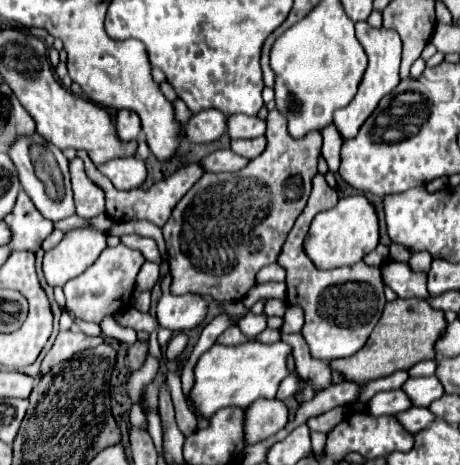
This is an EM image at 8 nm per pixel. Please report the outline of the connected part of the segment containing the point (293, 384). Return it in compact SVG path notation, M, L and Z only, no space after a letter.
M288 376L282 384L280 384L280 388L278 388L278 394L276 394L276 398L278 400L286 400L286 398L290 398L290 396L294 396L296 394L296 390L300 388L300 378L298 376Z

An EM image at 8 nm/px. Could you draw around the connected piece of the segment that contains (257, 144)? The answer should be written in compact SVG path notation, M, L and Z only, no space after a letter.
M266 136L260 138L244 138L244 140L232 140L232 150L240 152L240 156L248 156L250 160L260 156L266 148Z

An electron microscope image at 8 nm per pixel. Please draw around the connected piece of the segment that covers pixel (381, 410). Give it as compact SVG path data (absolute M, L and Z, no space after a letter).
M392 390L392 392L380 392L368 402L368 410L376 416L382 414L398 414L412 408L410 398L404 390Z

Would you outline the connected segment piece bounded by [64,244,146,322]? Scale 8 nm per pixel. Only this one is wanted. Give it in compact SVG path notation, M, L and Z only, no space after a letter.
M118 244L116 248L106 248L100 258L78 278L64 284L66 294L66 306L82 320L86 322L100 322L104 316L112 316L120 308L124 308L124 298L128 296L128 304L134 292L136 274L140 266L144 264L144 256L138 250L130 250L124 244Z

